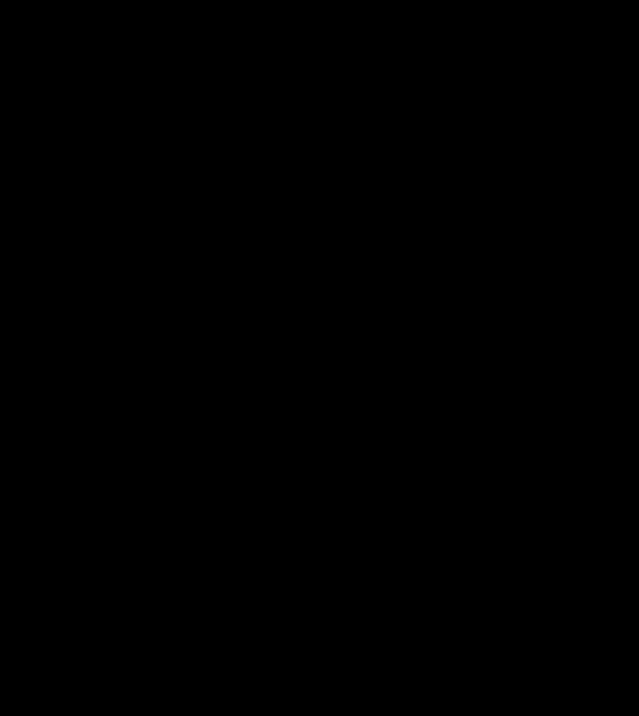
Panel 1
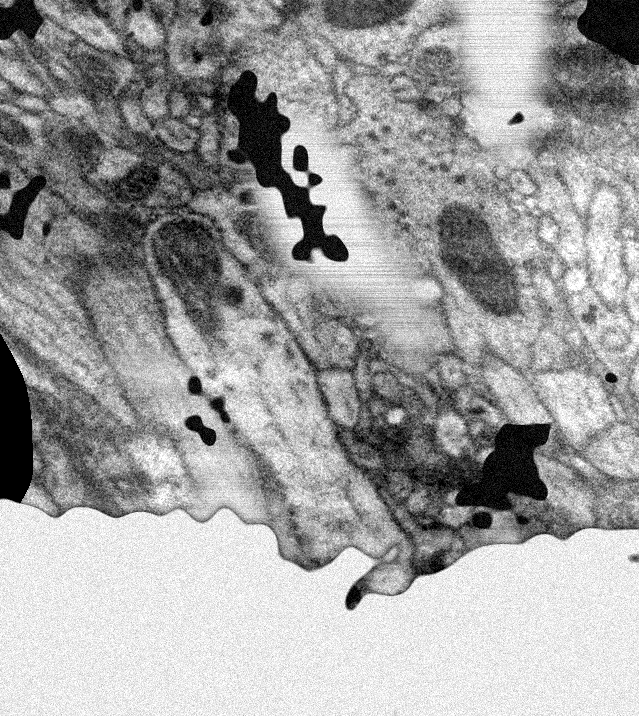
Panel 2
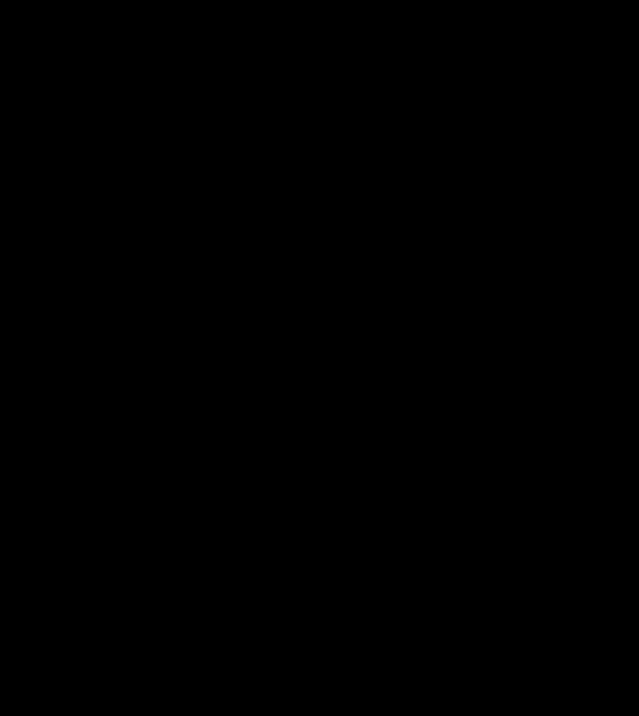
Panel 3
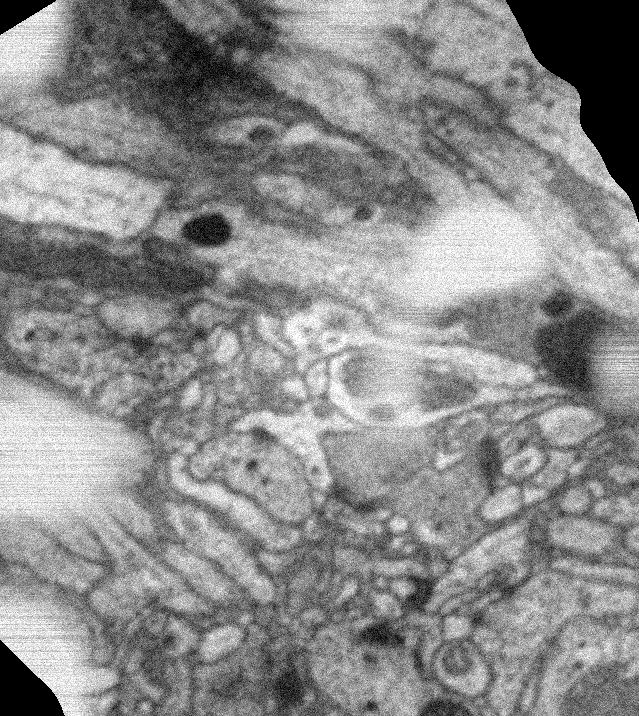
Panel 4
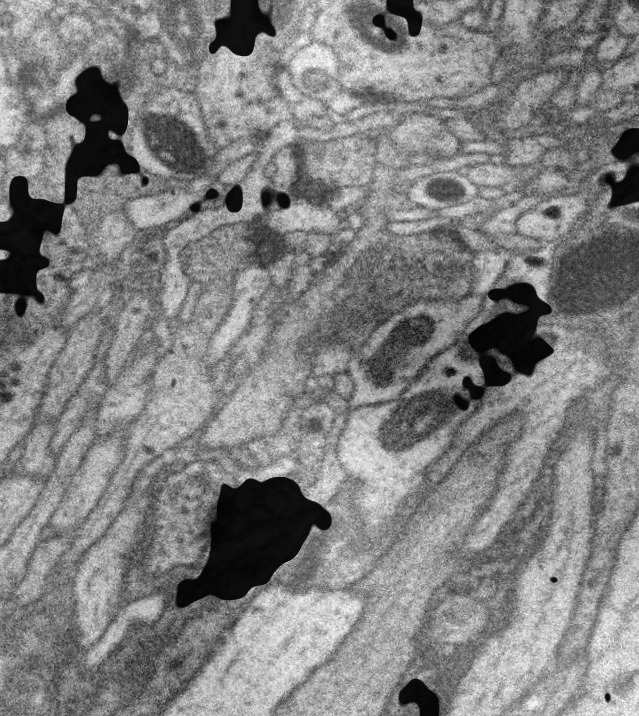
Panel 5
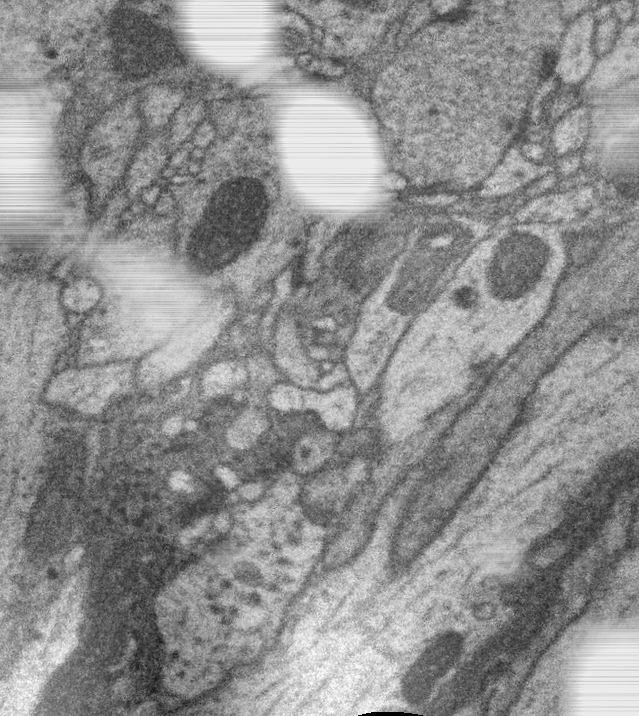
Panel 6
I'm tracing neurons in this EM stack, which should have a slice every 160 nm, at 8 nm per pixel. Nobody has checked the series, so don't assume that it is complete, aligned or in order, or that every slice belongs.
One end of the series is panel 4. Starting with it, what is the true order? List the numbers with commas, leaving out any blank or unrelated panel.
4, 5, 2, 6

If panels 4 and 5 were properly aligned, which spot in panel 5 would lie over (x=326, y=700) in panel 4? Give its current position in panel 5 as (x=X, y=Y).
(x=194, y=110)

